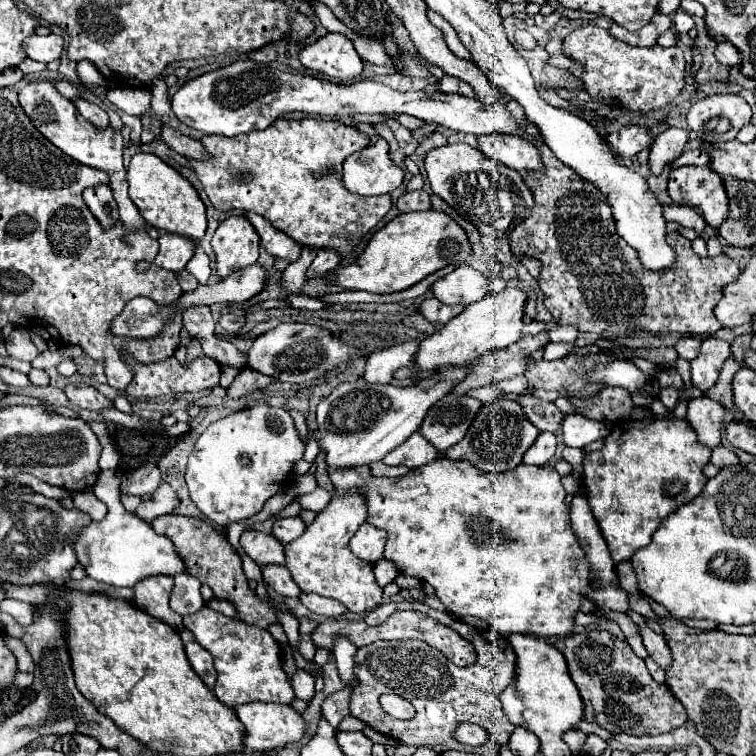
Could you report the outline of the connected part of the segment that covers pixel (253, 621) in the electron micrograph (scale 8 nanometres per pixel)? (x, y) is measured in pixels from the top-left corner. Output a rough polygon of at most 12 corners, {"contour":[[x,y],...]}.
{"contour":[[162,515],[154,531],[174,543],[188,573],[248,625],[280,625],[242,571],[238,551],[198,517]]}

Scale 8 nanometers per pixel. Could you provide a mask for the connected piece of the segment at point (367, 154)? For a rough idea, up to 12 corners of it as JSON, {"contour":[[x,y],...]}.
{"contour":[[384,139],[344,161],[344,185],[356,195],[390,193],[404,171]]}

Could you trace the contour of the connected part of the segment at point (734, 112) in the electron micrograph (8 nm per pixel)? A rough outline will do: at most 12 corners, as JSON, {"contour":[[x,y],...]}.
{"contour":[[744,97],[696,101],[686,121],[698,139],[724,143],[750,123]]}

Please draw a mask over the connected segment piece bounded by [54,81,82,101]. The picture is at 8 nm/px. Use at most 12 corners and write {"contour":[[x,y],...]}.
{"contour":[[56,81],[56,89],[66,99],[82,97],[70,81]]}

